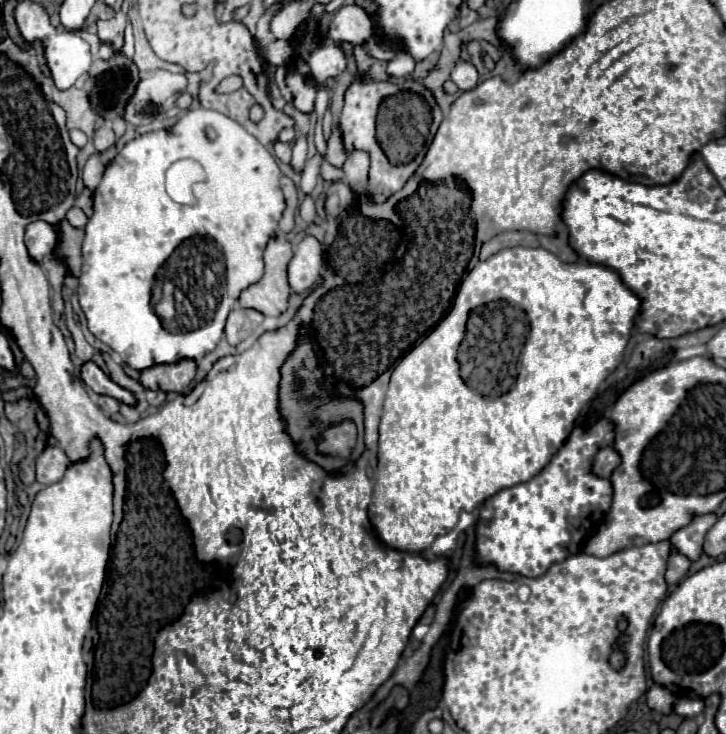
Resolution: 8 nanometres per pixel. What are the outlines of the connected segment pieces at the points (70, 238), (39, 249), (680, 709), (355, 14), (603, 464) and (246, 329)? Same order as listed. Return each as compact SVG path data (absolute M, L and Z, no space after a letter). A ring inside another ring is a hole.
M63 220L59 230L59 246L55 248L55 254L65 258L65 264L73 276L79 276L81 272L81 242L83 242L83 230L77 230L69 226L67 220Z
M31 222L25 232L25 246L29 250L29 256L33 262L41 264L41 260L57 246L57 242L53 242L55 230L53 226L49 226L47 222Z
M679 698L675 704L675 712L683 718L695 718L703 712L703 700L701 698Z
M343 6L331 20L327 36L335 42L349 42L349 44L363 44L373 34L373 22L369 14L357 6Z
M607 446L595 454L593 464L591 464L591 472L599 478L609 478L609 474L619 466L619 462L621 462L619 454L611 446Z
M233 308L225 325L224 333L231 346L237 346L245 342L265 320L265 316L257 310L245 310L245 308Z

